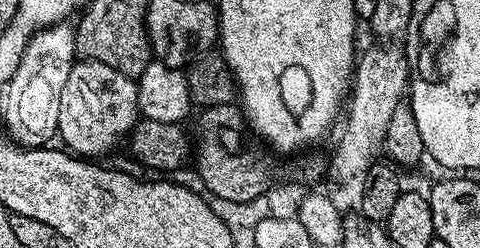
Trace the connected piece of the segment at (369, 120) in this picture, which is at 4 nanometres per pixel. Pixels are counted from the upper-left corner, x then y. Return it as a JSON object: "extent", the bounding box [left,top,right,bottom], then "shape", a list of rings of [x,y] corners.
{"extent":[329,50,409,182],"shape":[[[367,50],[358,55],[353,85],[349,91],[349,105],[345,110],[347,123],[343,126],[343,135],[339,138],[339,147],[335,150],[331,162],[329,158],[329,170],[336,174],[343,182],[351,182],[362,179],[370,166],[374,166],[383,150],[385,132],[389,128],[389,120],[393,117],[393,111],[404,101],[409,90],[409,58],[399,50]]]}

